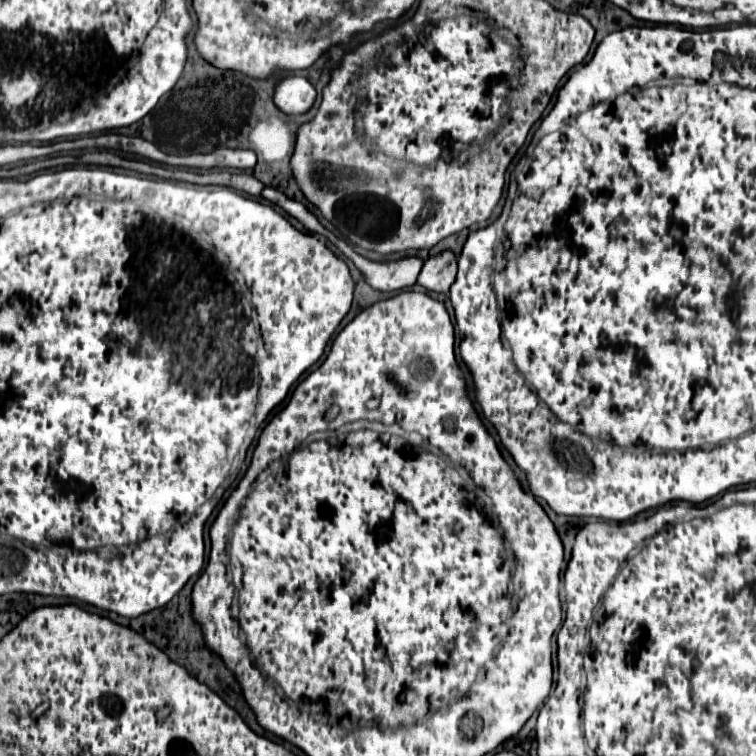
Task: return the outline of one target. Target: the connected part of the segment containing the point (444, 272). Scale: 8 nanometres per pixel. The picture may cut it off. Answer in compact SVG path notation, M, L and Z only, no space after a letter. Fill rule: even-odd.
M446 249L434 257L428 257L422 271L420 271L420 277L418 277L418 283L430 291L436 291L436 293L448 293L450 285L454 283L456 279L456 255Z

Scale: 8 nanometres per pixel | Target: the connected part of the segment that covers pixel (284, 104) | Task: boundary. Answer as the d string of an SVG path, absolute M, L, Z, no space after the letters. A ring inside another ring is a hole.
M304 77L282 79L274 93L276 107L286 115L302 115L312 109L314 101L316 101L316 89Z

